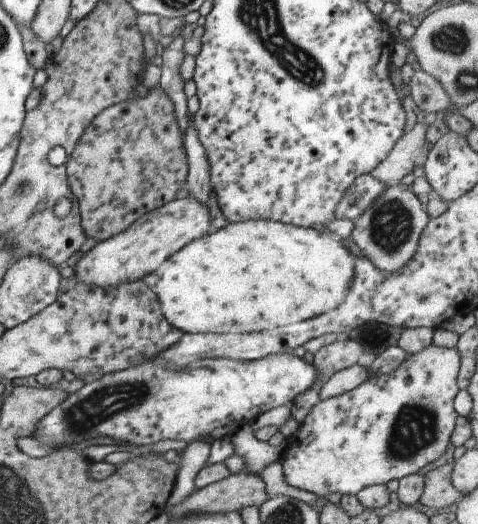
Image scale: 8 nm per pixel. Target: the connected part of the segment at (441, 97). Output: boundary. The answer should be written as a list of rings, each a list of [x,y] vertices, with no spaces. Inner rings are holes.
[[[416,69],[409,81],[410,96],[420,111],[447,112],[452,105],[440,82],[425,71]]]

